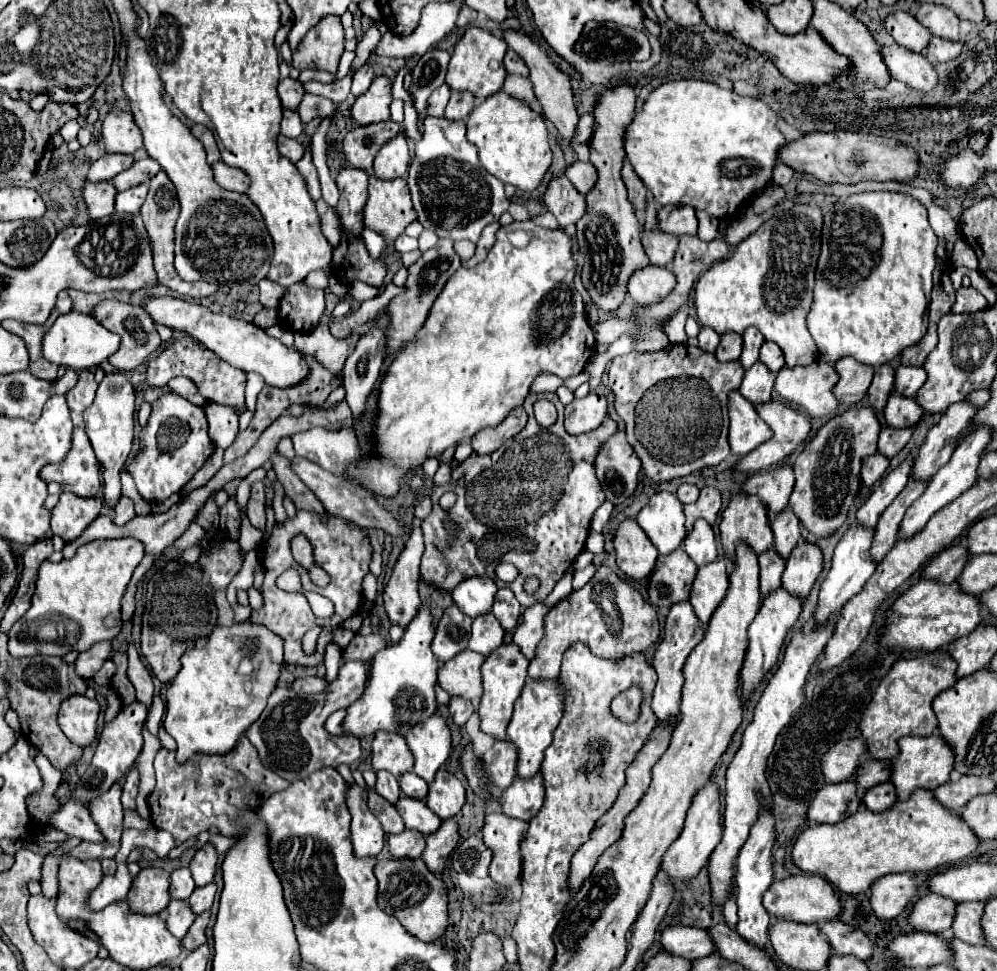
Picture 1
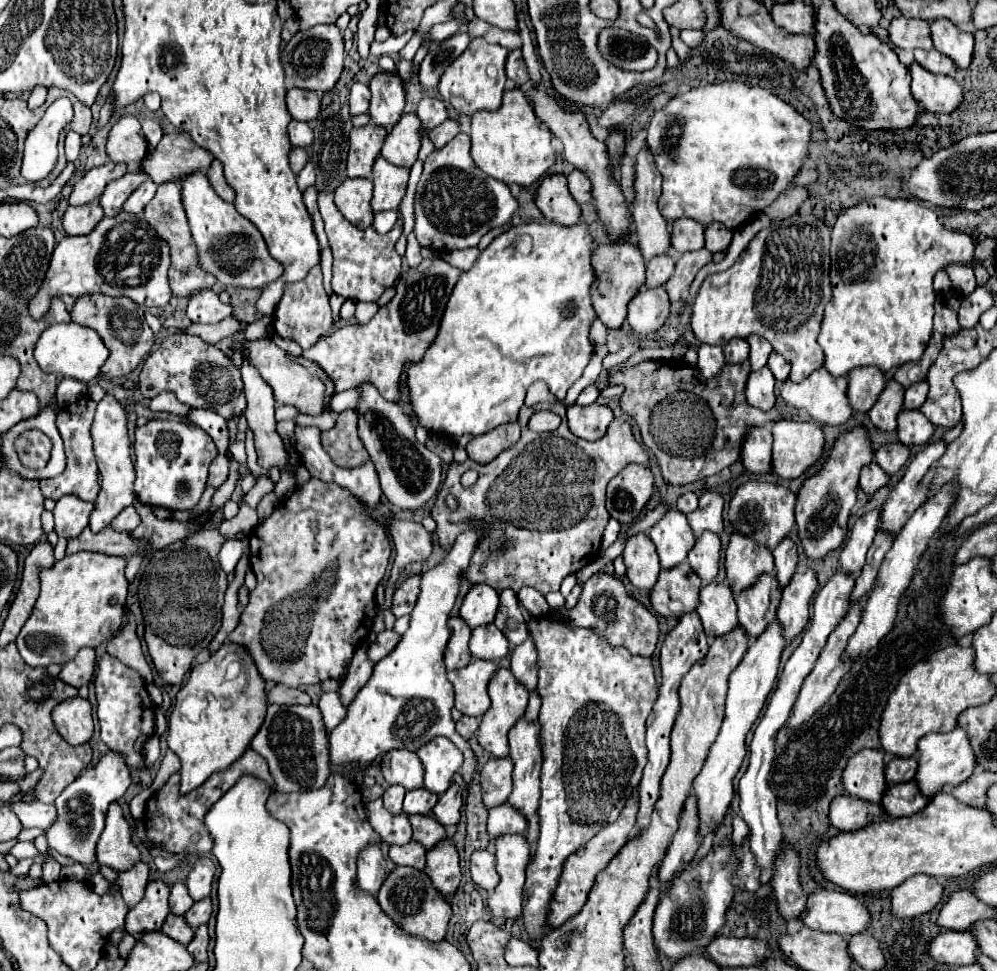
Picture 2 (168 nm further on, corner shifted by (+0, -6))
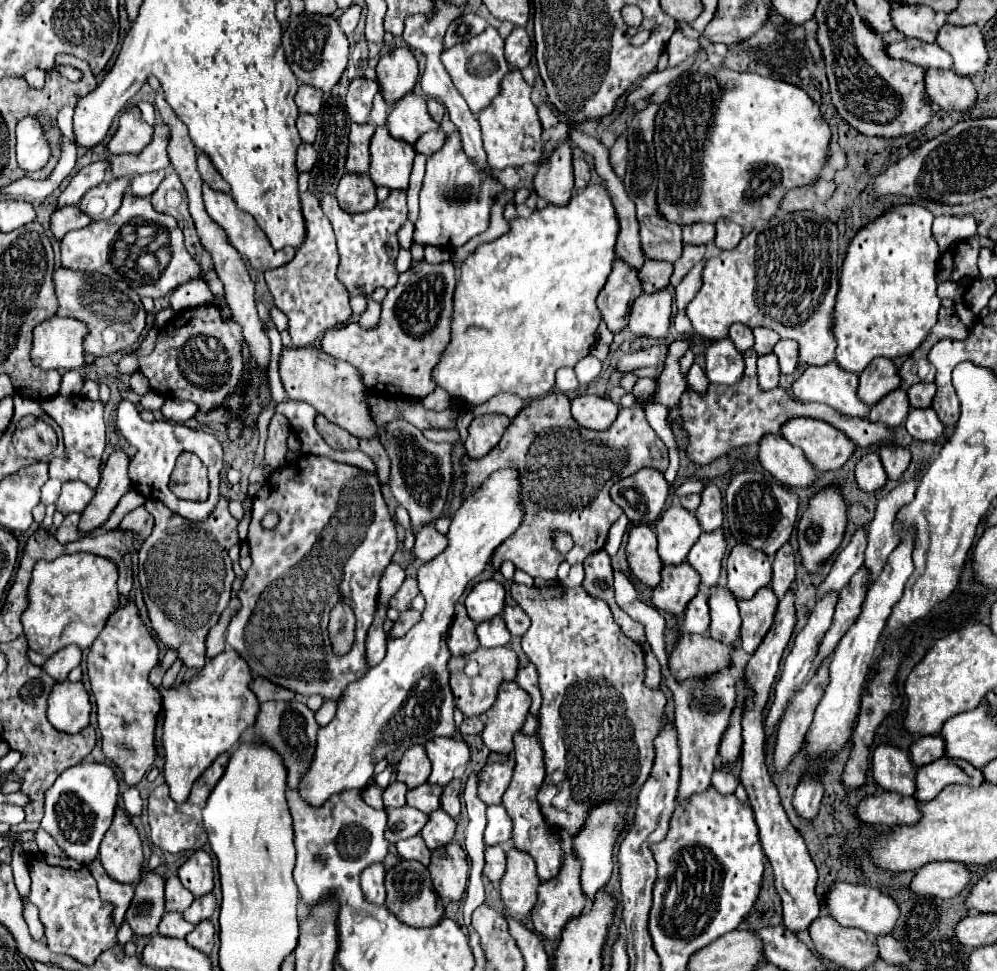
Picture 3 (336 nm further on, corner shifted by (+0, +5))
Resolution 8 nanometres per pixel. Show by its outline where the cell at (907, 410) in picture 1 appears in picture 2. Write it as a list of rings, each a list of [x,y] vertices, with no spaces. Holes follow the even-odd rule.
[[[900,411],[898,413],[898,439],[904,445],[924,445],[932,433],[934,425],[920,411]]]

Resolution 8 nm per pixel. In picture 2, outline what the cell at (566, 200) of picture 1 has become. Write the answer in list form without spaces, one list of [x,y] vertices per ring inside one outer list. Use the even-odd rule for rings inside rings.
[[[548,175],[536,193],[538,209],[554,223],[576,225],[582,217],[580,205],[568,191],[564,175]]]

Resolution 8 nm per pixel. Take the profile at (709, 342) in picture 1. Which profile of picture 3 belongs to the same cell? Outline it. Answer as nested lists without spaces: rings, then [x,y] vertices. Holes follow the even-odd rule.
[[[730,338],[718,340],[706,350],[706,376],[714,384],[738,384],[742,380],[744,360]]]

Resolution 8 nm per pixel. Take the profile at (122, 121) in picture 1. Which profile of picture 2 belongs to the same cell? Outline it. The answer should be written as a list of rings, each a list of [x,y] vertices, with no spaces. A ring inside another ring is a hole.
[[[122,115],[108,133],[106,155],[114,163],[140,163],[146,157],[148,143],[134,115]]]

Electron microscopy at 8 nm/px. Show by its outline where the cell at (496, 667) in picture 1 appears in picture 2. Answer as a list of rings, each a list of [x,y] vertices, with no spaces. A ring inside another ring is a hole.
[[[498,667],[498,671],[494,673],[494,679],[490,679],[488,693],[490,693],[492,705],[486,711],[486,715],[480,719],[480,727],[478,727],[476,739],[494,757],[506,757],[508,755],[508,739],[506,739],[506,735],[508,735],[508,729],[524,715],[526,705],[528,705],[528,691],[522,687],[522,683],[518,683],[514,679],[510,669]]]

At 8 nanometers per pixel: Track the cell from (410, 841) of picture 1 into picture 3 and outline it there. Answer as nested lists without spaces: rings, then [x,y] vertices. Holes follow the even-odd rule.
[[[412,836],[412,838],[400,840],[396,844],[396,848],[398,848],[398,854],[402,858],[406,858],[406,860],[418,860],[424,866],[428,866],[428,862],[430,862],[430,854],[432,852],[426,848],[426,844],[424,844],[424,840],[420,836]]]

